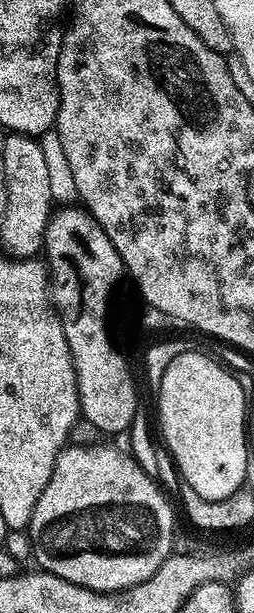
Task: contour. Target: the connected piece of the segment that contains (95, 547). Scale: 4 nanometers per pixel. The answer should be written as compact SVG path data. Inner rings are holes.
M105 443L62 448L51 470L47 490L43 490L39 502L35 502L27 535L33 543L33 556L40 571L67 578L67 582L75 582L75 586L87 586L87 590L118 592L151 578L174 551L173 508L168 504L166 493L155 490L153 479L128 451L120 452Z

